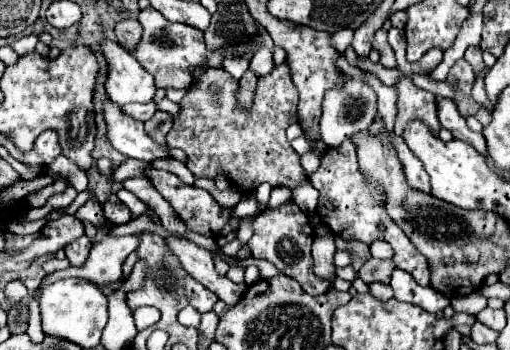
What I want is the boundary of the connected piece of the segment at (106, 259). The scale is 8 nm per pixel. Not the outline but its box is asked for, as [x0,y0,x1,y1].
[47,236,139,284]

